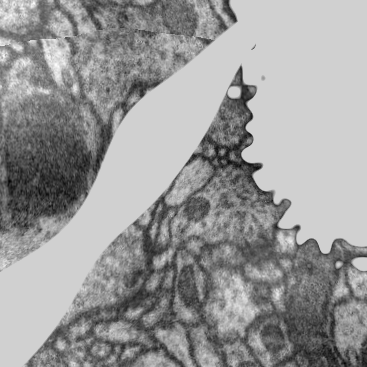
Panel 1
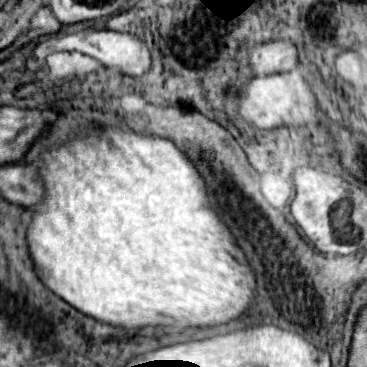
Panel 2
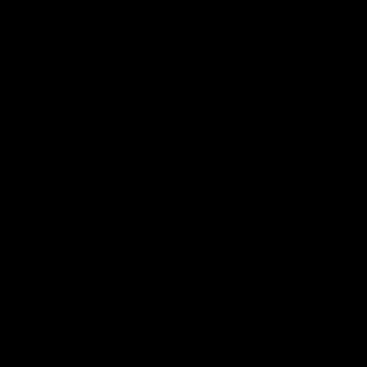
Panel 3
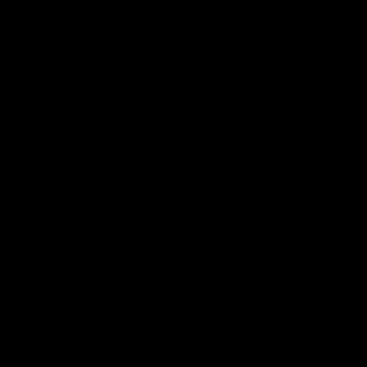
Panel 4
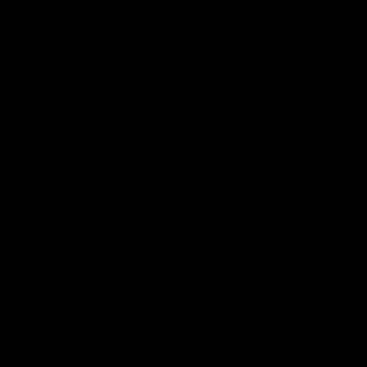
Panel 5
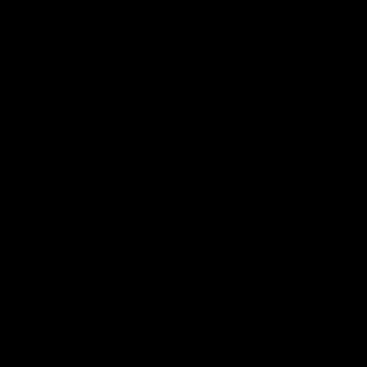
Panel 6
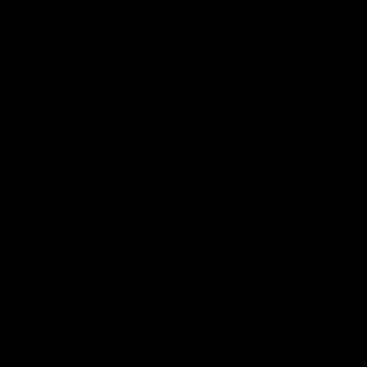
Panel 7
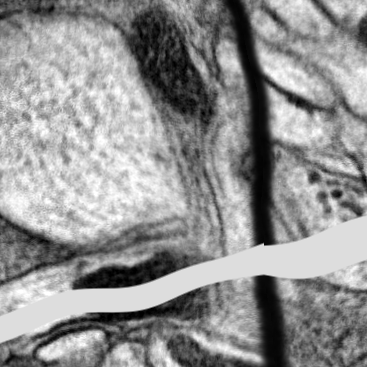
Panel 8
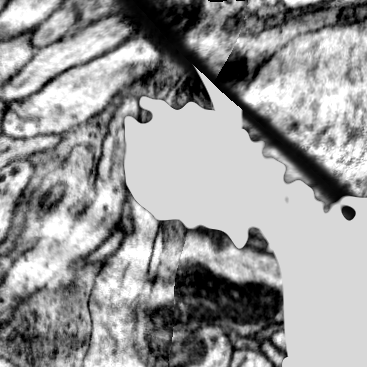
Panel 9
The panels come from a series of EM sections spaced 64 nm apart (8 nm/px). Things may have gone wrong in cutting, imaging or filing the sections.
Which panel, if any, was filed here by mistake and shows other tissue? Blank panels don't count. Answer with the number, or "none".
1

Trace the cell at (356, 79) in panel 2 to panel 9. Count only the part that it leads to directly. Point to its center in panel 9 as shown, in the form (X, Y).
(57, 27)

